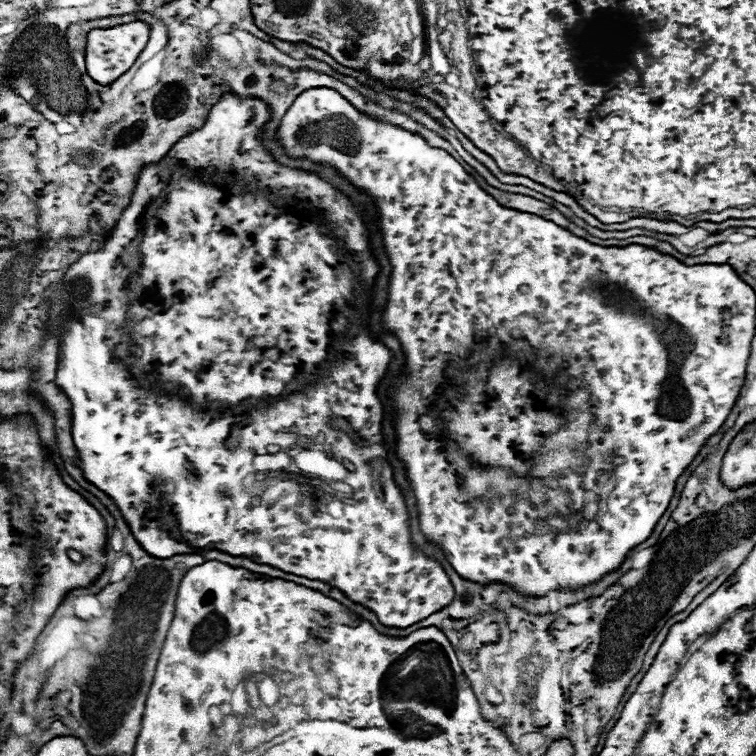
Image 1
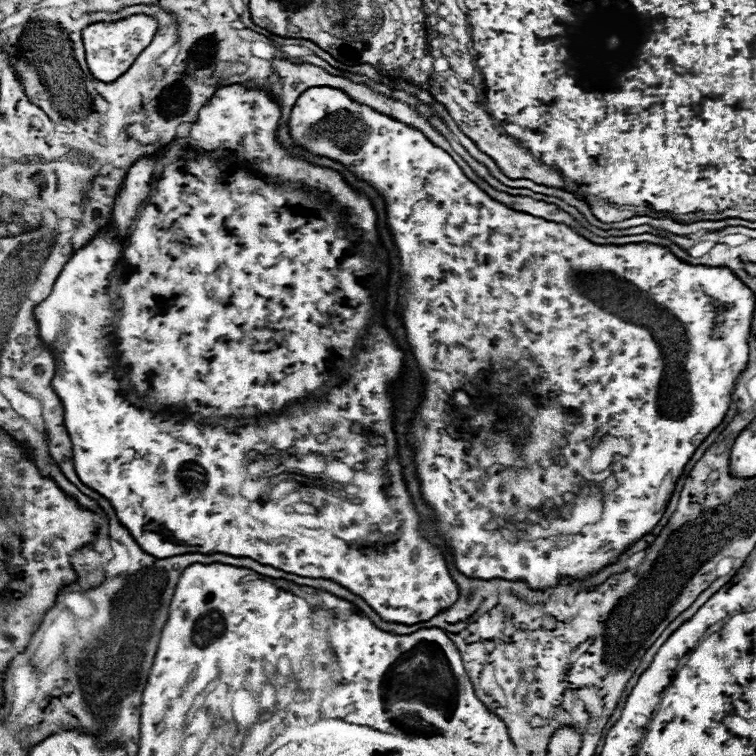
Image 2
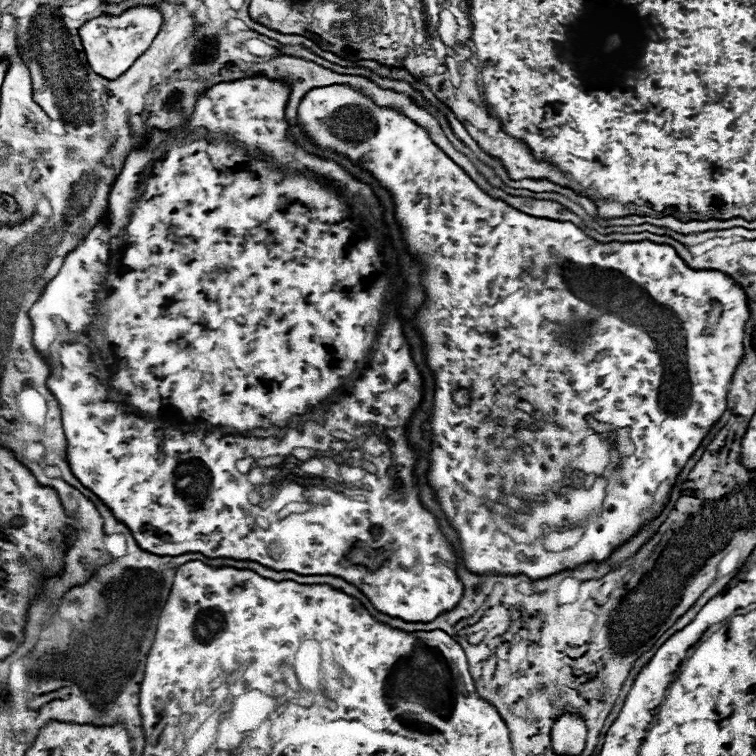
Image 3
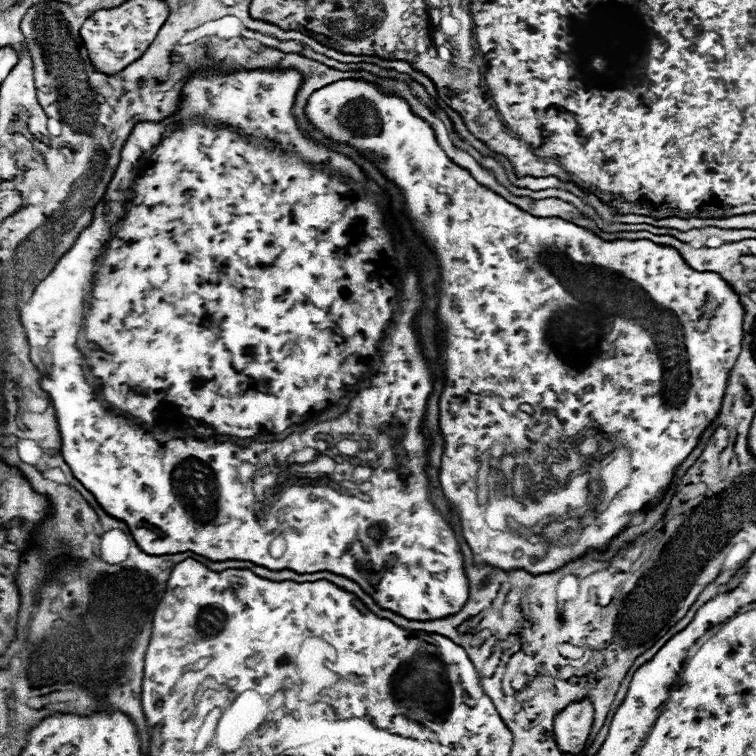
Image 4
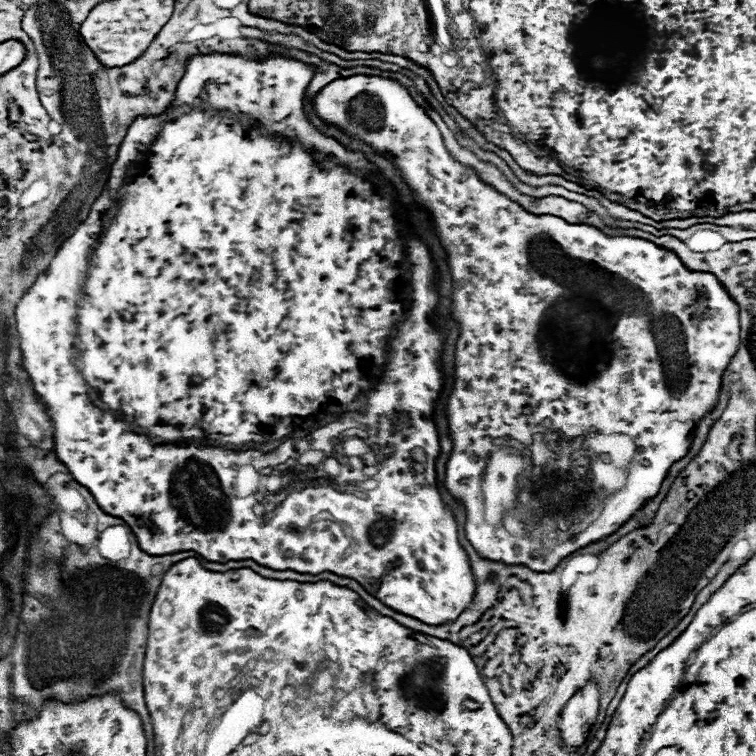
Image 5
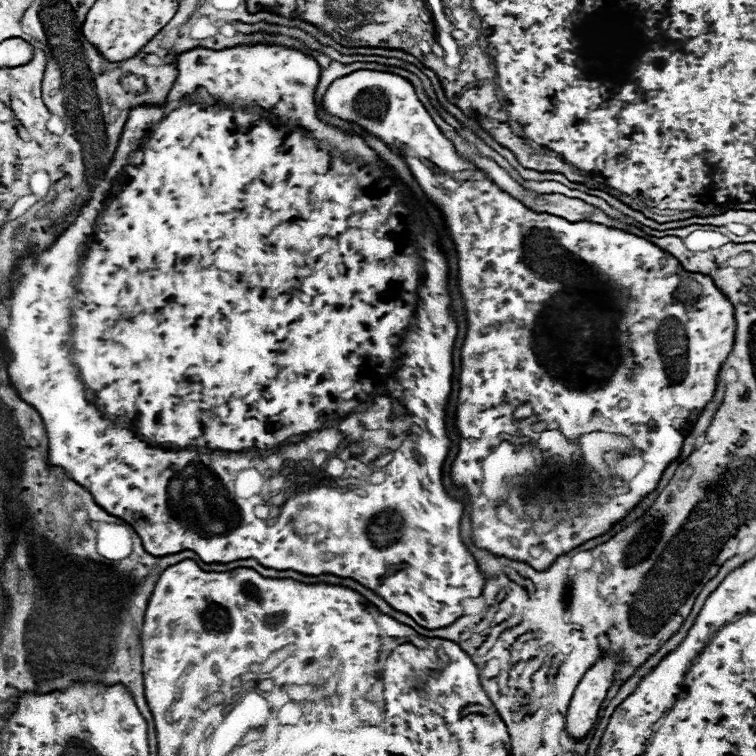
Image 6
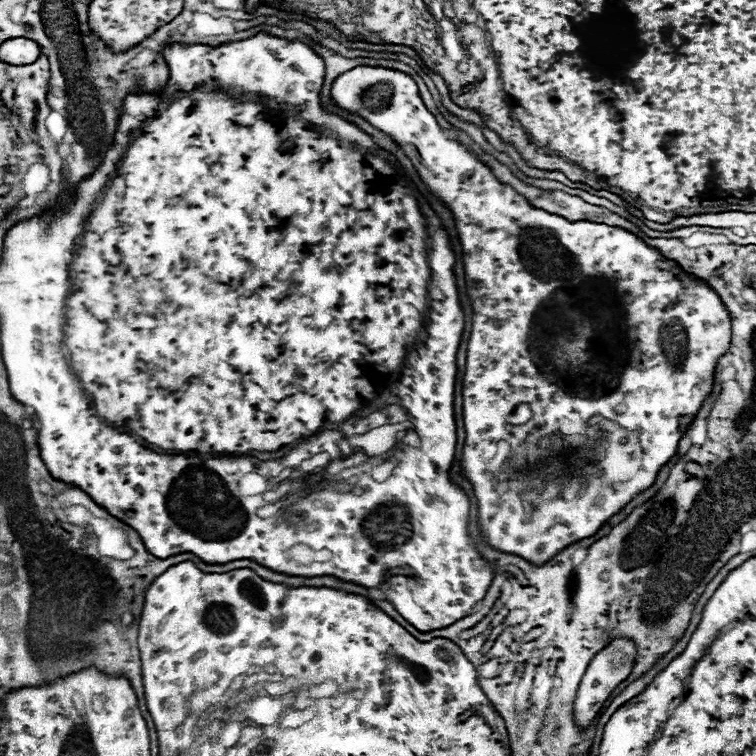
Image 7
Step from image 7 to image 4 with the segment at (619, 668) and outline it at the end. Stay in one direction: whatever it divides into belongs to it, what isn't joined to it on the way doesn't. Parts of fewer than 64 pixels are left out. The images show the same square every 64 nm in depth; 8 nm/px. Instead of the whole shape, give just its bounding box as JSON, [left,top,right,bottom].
[554,700,592,754]

